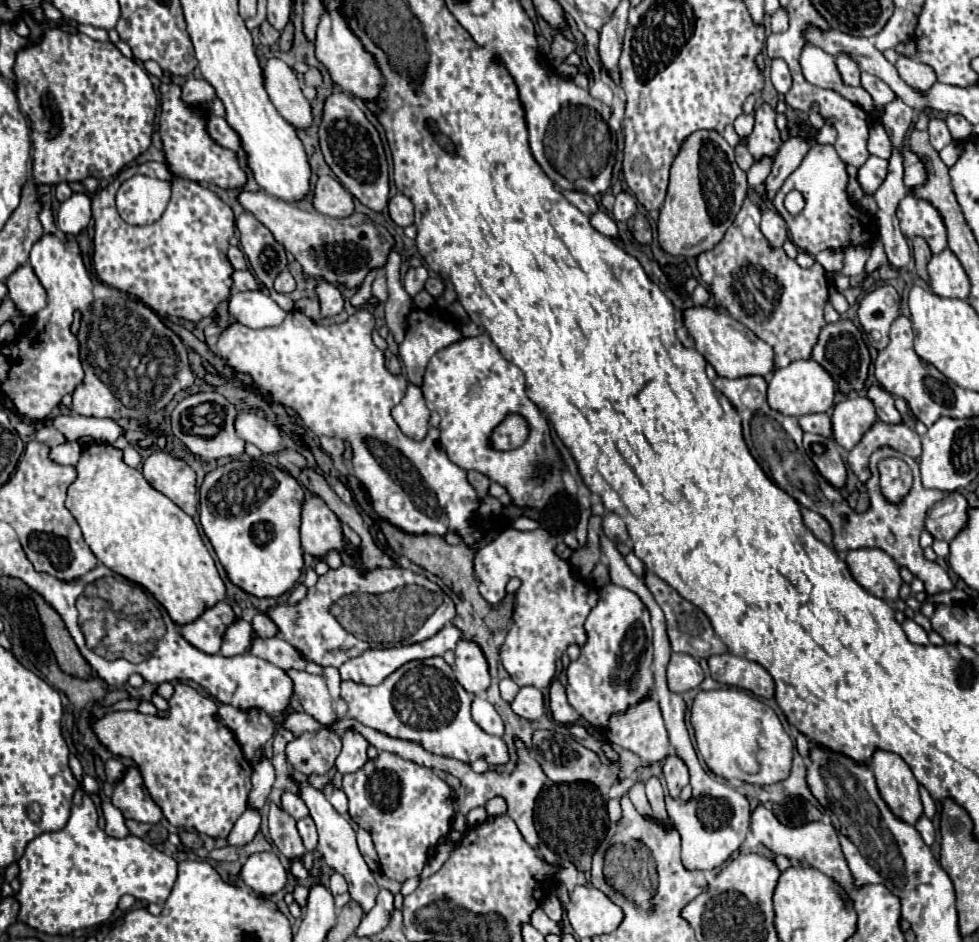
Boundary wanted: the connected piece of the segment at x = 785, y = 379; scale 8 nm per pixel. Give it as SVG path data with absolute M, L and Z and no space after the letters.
M798 360L786 368L774 372L772 380L768 382L768 404L788 416L802 416L810 412L828 412L834 404L838 388L832 376L814 360Z

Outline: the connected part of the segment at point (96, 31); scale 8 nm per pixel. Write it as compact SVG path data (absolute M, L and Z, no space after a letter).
M78 25L77 31L83 34L86 34L90 38L94 40L98 40L101 42L106 42L109 40L108 31L101 29L101 28L95 28L93 26L89 25Z

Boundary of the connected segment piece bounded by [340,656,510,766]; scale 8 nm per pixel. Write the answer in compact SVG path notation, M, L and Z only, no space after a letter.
M440 656L412 660L392 672L378 686L342 682L340 696L346 700L350 716L360 724L392 738L416 742L430 754L454 758L468 764L482 758L490 766L502 766L510 760L506 742L498 736L482 732L482 728L478 728L478 724L472 720L472 698L456 682L454 670Z

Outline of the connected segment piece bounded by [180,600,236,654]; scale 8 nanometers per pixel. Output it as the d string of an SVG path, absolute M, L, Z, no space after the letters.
M224 600L216 602L212 608L206 608L202 616L194 622L180 626L180 634L198 650L206 654L218 654L222 648L224 634L230 624L236 622L236 614Z

